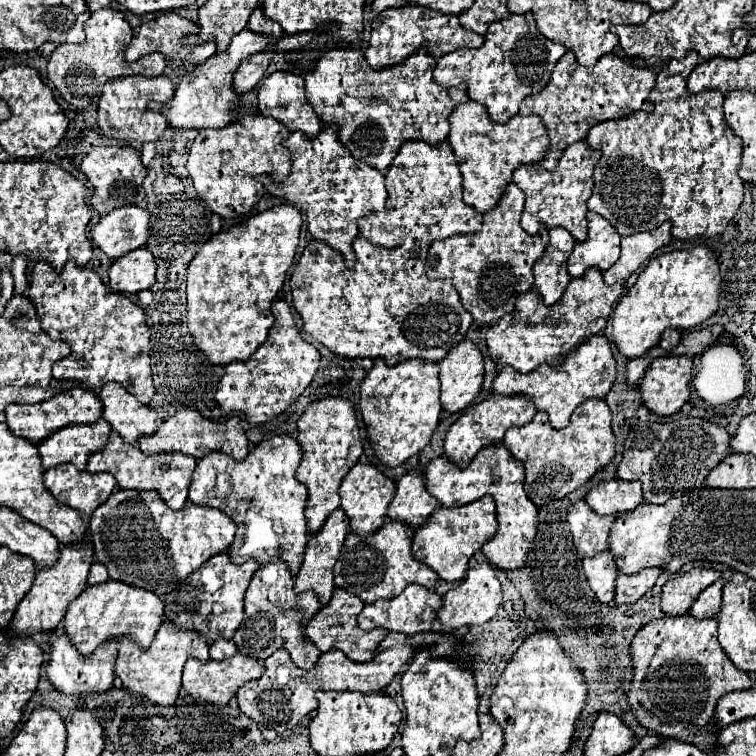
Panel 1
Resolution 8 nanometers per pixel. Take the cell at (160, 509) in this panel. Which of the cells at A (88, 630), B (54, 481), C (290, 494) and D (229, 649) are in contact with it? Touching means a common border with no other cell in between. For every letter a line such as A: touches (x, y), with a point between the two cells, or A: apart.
A: touches (139, 587)
B: touches (102, 503)
C: touches (221, 512)
D: apart

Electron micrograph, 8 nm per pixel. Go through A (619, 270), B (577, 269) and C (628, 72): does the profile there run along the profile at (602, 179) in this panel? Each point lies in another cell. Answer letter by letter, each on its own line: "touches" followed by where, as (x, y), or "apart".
A: touches (653, 229)
B: touches (607, 220)
C: touches (627, 113)

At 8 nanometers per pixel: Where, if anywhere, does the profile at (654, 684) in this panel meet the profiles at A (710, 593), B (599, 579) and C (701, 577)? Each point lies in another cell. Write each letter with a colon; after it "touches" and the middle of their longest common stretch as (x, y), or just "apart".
A: touches (701, 618)
B: apart
C: touches (676, 615)

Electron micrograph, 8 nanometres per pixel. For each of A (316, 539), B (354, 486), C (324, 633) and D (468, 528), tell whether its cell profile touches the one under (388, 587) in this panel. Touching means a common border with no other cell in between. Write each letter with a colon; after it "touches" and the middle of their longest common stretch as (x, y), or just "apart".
A: touches (338, 558)
B: touches (369, 533)
C: touches (351, 594)
D: touches (418, 559)

